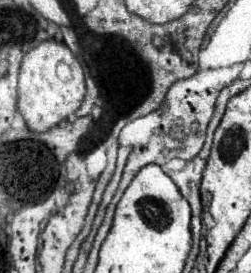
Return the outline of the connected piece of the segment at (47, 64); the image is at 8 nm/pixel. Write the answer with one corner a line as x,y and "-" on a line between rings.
54,39
42,41
22,57
18,79
18,109
28,129
42,133
76,113
86,95
84,71
72,51

